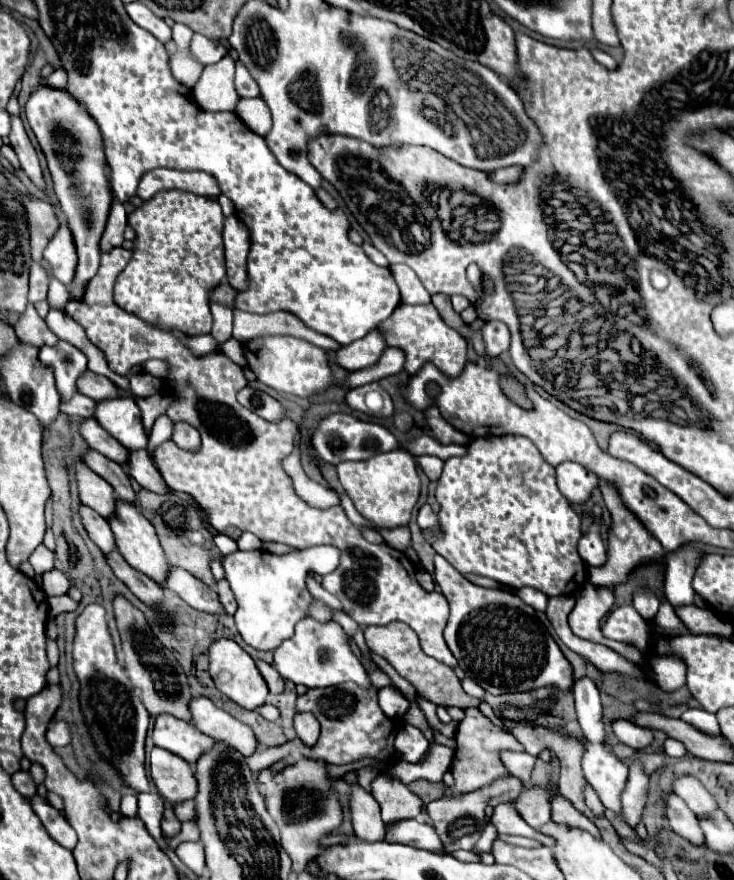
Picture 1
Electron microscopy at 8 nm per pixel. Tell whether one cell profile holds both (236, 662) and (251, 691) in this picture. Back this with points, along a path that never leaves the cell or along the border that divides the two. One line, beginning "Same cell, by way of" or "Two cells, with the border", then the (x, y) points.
Same cell, by way of (243, 678)

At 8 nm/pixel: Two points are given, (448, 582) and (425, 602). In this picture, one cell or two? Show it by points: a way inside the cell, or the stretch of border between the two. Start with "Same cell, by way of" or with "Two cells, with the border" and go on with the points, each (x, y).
Two cells, with the border (437, 591), (441, 592), (448, 601), (449, 614), (448, 623), (444, 630), (444, 638), (447, 647), (449, 647), (455, 659), (457, 659), (458, 665)

